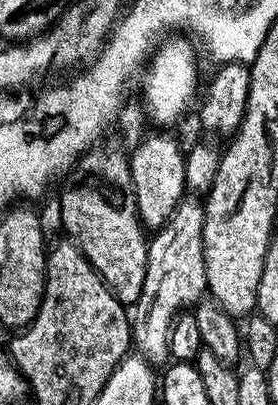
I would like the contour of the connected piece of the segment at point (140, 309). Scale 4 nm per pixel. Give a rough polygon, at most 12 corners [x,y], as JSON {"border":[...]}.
{"border":[[203,202],[150,235],[133,346],[168,365],[172,323],[204,301]]}

